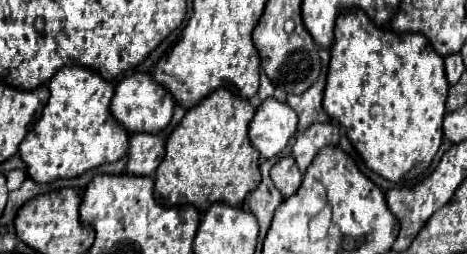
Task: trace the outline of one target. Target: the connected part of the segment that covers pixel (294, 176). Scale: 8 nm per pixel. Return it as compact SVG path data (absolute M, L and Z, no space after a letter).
M283 157L271 169L271 179L283 197L291 197L301 187L301 173L295 165L295 159Z

